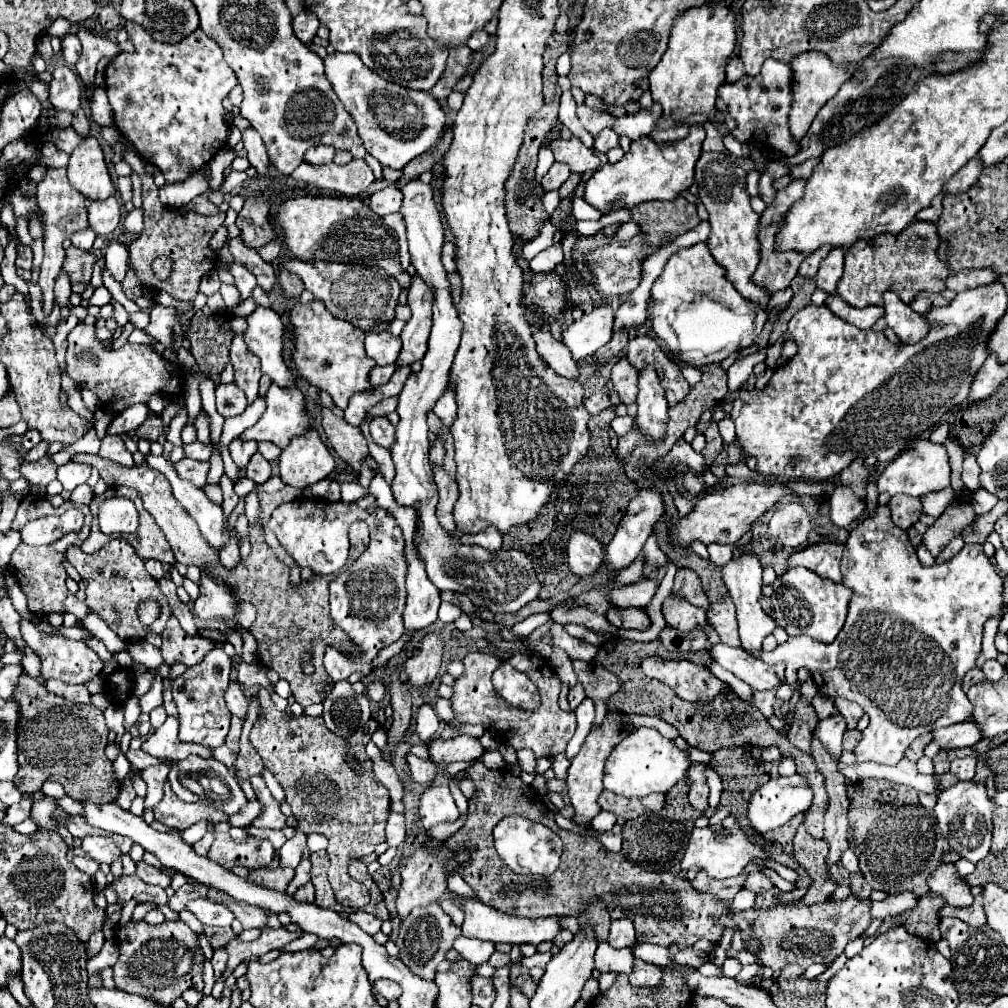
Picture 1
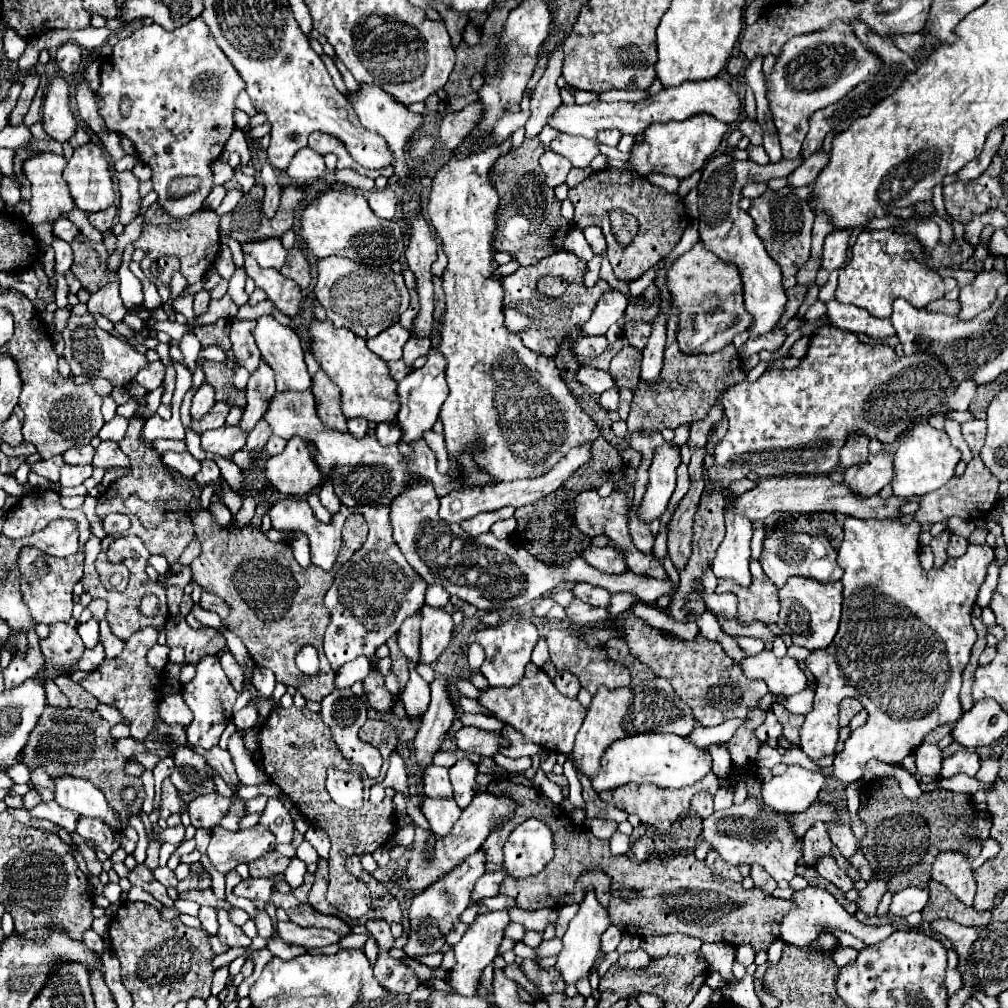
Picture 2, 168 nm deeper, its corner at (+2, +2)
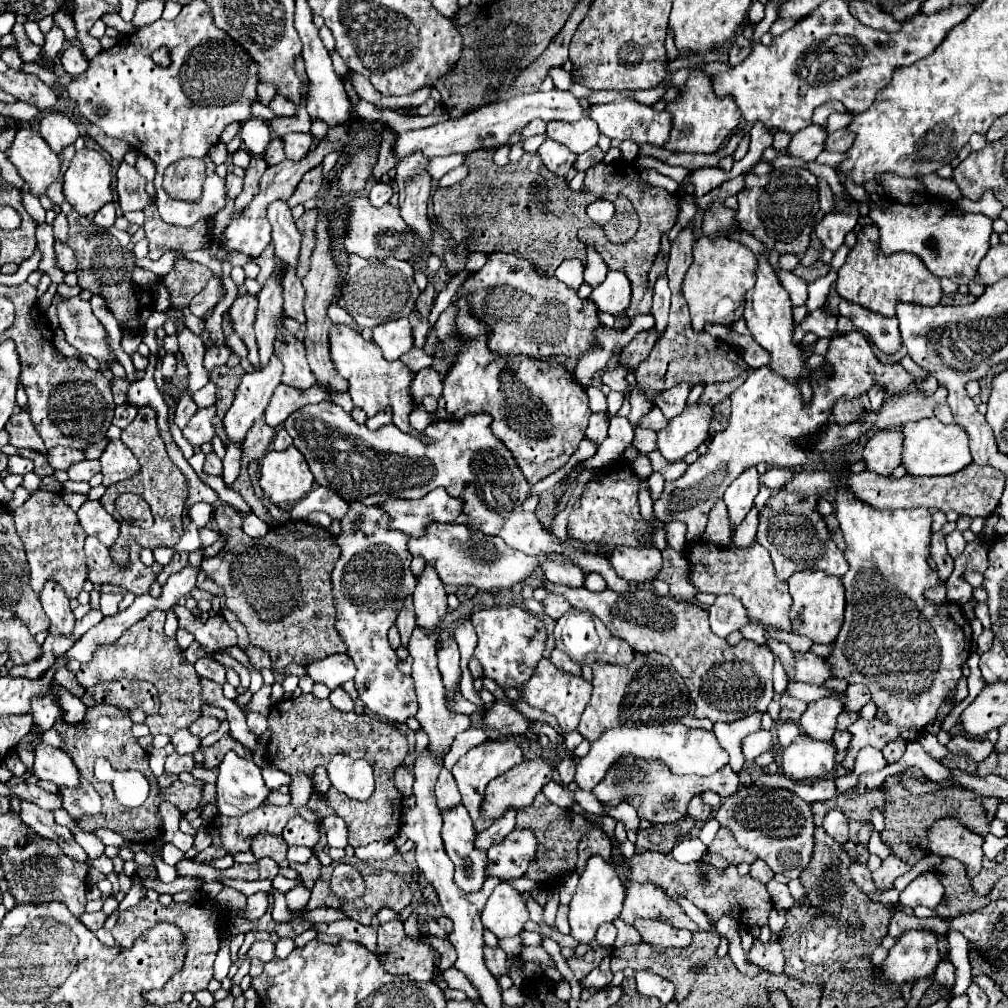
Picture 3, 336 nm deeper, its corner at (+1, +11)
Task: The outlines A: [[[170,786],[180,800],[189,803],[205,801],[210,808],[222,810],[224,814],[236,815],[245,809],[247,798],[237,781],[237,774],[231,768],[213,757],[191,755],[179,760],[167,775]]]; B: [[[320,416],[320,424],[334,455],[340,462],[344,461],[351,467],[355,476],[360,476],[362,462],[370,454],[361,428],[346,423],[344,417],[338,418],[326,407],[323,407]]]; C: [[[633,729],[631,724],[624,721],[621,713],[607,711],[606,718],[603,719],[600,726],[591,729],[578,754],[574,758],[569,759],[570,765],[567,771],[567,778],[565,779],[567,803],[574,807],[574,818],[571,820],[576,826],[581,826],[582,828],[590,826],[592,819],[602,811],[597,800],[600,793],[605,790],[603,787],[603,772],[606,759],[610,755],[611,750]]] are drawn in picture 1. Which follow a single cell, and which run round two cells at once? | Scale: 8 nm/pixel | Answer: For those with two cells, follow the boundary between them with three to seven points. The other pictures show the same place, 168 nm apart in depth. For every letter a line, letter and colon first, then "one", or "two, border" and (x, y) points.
A: one
B: one
C: one

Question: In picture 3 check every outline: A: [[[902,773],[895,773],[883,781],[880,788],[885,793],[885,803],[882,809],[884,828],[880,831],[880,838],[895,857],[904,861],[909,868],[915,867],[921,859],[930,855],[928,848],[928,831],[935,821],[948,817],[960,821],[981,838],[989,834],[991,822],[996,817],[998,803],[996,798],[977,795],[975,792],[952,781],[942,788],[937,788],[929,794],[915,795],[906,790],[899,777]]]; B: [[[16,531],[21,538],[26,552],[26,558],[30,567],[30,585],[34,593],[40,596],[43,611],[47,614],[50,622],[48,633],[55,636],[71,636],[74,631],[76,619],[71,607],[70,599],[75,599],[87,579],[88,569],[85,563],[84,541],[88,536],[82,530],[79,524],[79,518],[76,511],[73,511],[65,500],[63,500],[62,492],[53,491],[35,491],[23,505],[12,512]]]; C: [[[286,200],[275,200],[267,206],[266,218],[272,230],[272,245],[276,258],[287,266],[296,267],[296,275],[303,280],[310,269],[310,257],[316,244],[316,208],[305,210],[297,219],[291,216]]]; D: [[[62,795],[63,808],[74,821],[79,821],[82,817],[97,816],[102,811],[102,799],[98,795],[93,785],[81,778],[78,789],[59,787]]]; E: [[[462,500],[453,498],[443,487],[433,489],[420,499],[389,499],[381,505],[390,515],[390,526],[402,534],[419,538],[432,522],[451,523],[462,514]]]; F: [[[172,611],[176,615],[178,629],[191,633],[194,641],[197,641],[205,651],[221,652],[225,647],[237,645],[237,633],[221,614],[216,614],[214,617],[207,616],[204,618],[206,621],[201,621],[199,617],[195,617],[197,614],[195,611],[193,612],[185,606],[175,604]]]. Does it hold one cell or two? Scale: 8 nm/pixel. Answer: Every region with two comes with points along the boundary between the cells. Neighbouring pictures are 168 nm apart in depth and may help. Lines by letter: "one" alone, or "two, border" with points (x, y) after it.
A: one
B: two, border (40, 595), (44, 585), (51, 579), (62, 589), (69, 600)
C: two, border (296, 221), (295, 225), (301, 238), (296, 266)
D: one
E: one
F: one

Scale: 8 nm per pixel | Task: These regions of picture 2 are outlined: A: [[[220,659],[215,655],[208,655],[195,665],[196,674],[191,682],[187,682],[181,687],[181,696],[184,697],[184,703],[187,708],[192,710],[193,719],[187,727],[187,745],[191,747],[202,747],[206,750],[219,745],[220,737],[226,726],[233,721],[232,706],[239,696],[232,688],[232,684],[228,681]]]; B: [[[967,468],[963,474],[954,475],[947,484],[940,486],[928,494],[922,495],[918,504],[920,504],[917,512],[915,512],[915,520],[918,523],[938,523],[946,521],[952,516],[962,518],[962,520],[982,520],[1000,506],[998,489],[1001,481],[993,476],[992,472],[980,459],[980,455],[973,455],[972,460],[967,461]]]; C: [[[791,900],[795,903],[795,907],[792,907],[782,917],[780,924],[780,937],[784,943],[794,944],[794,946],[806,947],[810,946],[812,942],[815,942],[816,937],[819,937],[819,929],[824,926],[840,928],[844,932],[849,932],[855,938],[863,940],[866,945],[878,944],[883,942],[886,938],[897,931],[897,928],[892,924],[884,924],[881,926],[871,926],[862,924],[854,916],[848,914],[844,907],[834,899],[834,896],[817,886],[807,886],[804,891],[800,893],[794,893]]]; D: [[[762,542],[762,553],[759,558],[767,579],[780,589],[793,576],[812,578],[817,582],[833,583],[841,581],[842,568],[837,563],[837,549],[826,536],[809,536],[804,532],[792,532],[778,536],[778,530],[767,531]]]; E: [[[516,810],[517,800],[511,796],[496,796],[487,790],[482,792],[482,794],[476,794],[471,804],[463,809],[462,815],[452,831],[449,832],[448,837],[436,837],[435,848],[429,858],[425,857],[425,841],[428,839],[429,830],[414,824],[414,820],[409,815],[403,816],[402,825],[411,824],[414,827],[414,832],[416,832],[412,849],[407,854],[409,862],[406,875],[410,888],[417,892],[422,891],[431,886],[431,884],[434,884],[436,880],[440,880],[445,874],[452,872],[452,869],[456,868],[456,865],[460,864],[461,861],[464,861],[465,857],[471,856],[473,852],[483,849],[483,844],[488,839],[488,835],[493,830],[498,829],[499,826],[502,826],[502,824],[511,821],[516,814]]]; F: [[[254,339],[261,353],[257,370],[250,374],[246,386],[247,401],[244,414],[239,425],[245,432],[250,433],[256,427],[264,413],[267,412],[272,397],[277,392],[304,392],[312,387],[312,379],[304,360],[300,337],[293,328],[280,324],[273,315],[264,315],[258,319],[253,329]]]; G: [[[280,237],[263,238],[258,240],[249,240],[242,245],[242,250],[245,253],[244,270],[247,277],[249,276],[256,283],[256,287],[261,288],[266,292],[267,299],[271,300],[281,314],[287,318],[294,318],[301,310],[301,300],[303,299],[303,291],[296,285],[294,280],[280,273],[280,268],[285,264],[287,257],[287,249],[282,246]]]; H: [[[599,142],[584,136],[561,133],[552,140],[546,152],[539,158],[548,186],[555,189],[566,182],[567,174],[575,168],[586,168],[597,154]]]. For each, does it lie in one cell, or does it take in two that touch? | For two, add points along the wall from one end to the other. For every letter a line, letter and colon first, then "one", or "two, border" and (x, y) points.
A: one
B: one
C: one
D: one
E: one
F: two, border (261, 359), (266, 362), (274, 373), (274, 384), (277, 391)
G: two, border (245, 254), (250, 255), (262, 267), (273, 266), (278, 270)
H: two, border (547, 148), (562, 155), (573, 166)

